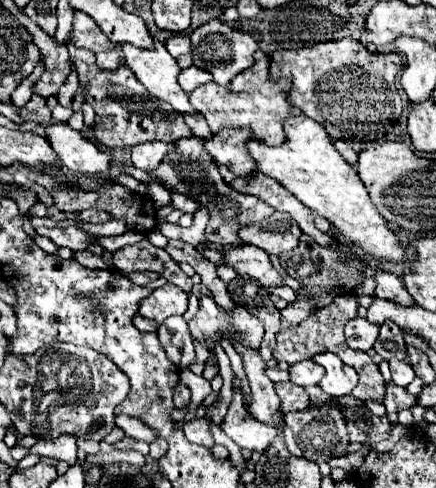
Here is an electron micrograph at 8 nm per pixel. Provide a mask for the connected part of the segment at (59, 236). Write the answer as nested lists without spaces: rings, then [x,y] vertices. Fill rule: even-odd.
[[[57,226],[55,228],[37,228],[37,234],[39,236],[47,236],[57,246],[67,246],[71,250],[85,250],[93,242],[93,236],[85,234],[77,226],[67,226],[67,228],[57,228]]]

